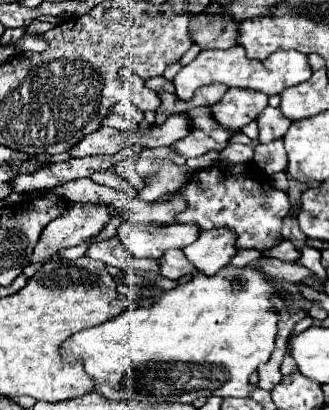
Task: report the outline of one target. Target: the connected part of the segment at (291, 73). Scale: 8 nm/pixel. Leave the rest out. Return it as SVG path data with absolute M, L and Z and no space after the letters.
M232 46L230 50L202 50L188 66L184 66L176 78L174 78L174 86L176 86L176 94L180 100L188 102L192 98L192 94L206 84L224 84L228 88L246 88L246 90L258 90L264 92L266 96L274 96L280 94L284 88L306 82L310 78L312 70L306 62L306 56L302 56L296 50L278 50L274 52L268 60L258 62L258 60L250 60L244 56L242 46Z

